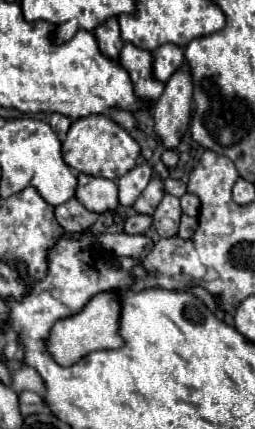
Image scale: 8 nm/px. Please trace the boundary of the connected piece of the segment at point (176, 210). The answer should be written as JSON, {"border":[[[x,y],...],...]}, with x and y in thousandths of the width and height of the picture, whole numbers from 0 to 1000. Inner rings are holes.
{"border":[[[647,455],[639,469],[624,473],[616,492],[600,497],[600,529],[616,534],[616,543],[631,552],[678,552],[678,548],[694,548],[702,510],[710,510],[702,464],[678,455]]]}

